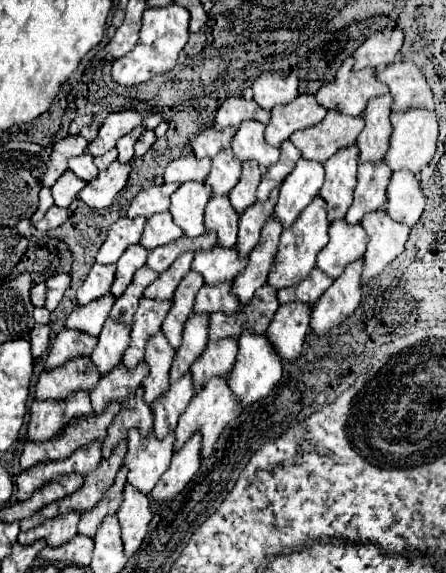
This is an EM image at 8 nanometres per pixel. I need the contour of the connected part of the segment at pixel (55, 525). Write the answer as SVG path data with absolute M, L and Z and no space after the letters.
M76 512L68 514L68 516L56 516L54 520L44 522L42 526L28 530L28 532L20 532L18 534L18 542L22 546L30 546L34 544L34 540L46 540L46 544L50 548L54 546L62 546L66 542L70 542L70 538L74 538L78 534L78 520L80 516Z

